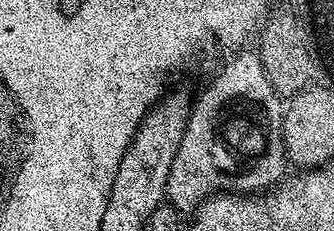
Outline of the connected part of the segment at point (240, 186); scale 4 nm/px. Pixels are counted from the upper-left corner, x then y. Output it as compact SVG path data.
M239 58L239 61L235 61L233 64L228 63L224 70L215 72L212 79L214 79L214 82L199 95L198 102L193 102L190 116L186 119L186 130L180 139L180 147L176 147L176 159L172 159L172 171L168 171L168 179L166 180L165 200L169 204L175 205L179 214L182 215L193 214L202 204L204 197L217 194L219 191L225 191L230 195L251 195L255 190L255 185L273 181L282 169L281 141L278 138L278 103L274 99L274 94L270 91L270 86L266 84L265 77L262 77L257 62L254 62L251 58Z

